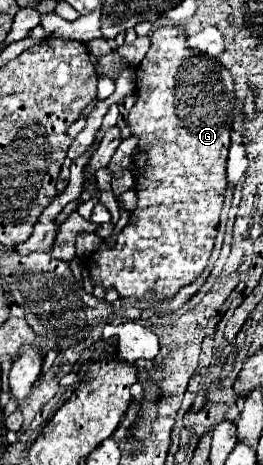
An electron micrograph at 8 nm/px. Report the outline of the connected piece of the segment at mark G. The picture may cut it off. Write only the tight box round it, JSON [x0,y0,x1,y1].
[89,26,235,298]

